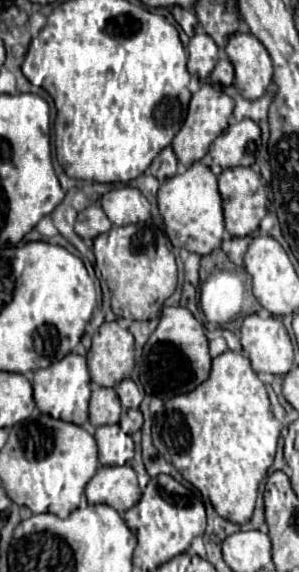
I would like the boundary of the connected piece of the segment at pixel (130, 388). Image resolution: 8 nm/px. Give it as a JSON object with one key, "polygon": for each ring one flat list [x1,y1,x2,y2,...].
{"polygon":[[131,379,121,381,115,389,117,389,117,395,119,395,119,399,121,399,121,405,127,407,127,409,131,409,131,407,135,409,135,407,139,407,139,403,143,401,143,395,139,393,137,385,135,385]]}

